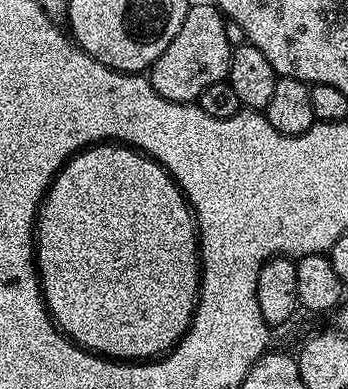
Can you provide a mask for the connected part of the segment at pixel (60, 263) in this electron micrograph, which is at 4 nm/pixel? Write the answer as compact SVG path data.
M103 142L75 152L50 181L36 217L36 271L42 285L42 299L53 323L75 344L119 362L146 362L170 351L181 340L194 316L194 305L200 291L200 249L193 211L181 188L169 172L136 148L117 142Z

